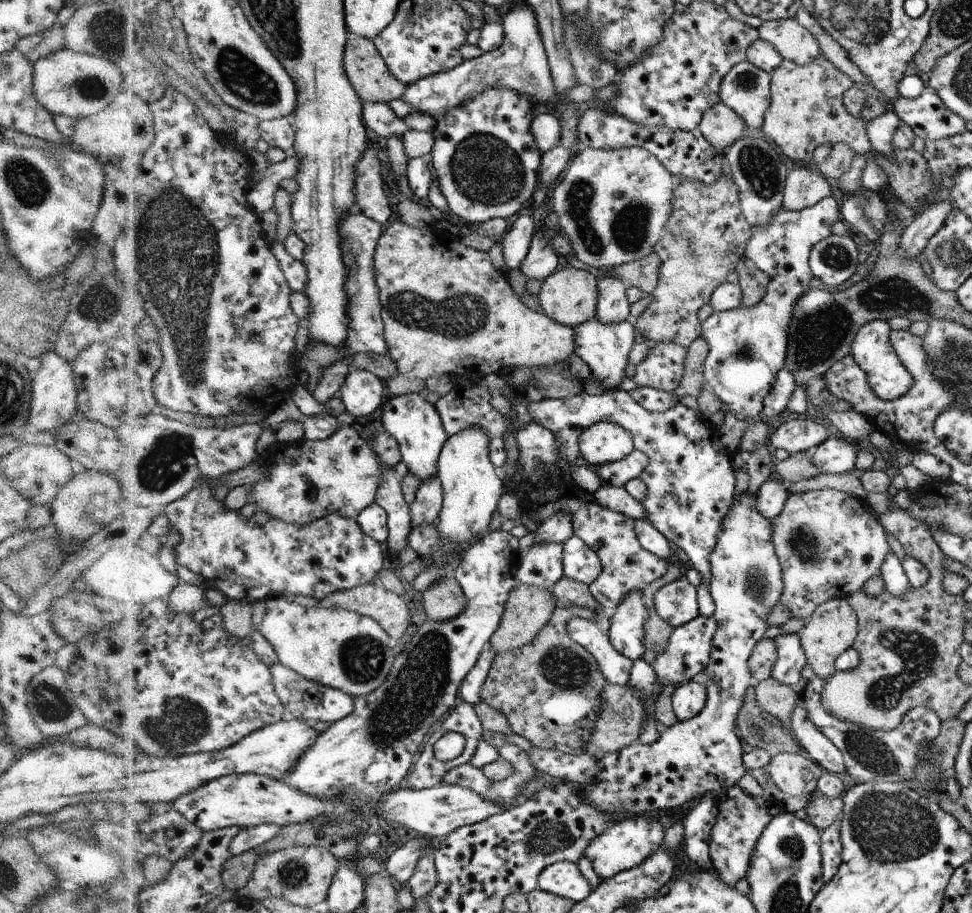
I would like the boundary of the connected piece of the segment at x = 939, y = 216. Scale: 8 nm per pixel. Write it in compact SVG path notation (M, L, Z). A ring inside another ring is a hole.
M950 199L930 205L903 230L899 238L899 250L904 257L918 257L955 208Z

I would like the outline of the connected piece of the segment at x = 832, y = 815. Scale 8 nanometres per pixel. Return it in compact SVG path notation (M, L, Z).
M816 793L809 798L805 808L810 822L820 830L826 830L829 826L838 822L844 810L844 799L831 799Z

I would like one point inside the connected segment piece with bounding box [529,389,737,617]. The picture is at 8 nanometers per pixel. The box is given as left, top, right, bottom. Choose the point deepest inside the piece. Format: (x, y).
(690, 483)

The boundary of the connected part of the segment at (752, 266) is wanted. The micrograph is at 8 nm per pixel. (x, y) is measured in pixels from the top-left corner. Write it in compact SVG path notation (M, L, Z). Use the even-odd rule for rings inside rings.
M748 256L737 265L736 272L743 294L741 304L745 307L755 305L765 295L769 276Z

